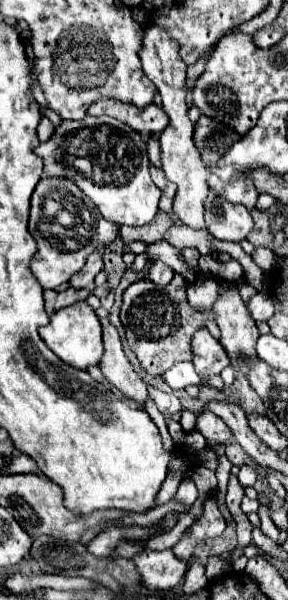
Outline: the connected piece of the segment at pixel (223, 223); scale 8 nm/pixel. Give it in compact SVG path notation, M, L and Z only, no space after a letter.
M213 190L205 198L205 222L207 230L217 240L241 242L253 230L253 218L249 210L241 204L231 204Z

